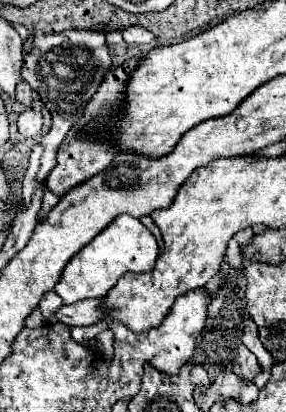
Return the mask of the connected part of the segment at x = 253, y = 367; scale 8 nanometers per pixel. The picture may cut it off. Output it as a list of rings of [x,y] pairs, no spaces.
[[[242,345],[242,347],[238,349],[238,359],[236,359],[236,363],[234,363],[234,373],[236,373],[240,379],[244,379],[244,381],[252,381],[260,371],[262,371],[262,367],[260,367],[258,359]]]

